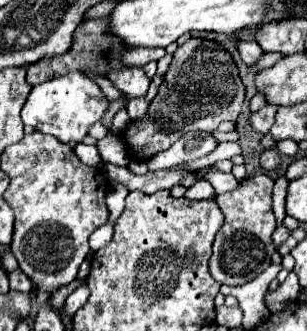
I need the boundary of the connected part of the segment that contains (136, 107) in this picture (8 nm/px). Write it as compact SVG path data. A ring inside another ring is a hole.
M137 97L137 99L131 99L129 105L127 105L127 113L131 119L139 119L141 115L145 115L147 111L147 99L145 97Z

